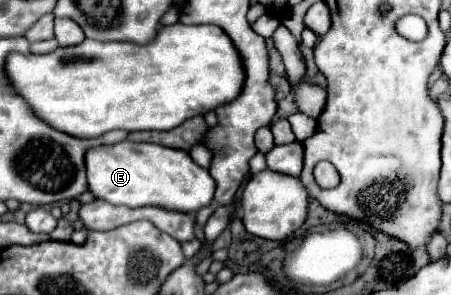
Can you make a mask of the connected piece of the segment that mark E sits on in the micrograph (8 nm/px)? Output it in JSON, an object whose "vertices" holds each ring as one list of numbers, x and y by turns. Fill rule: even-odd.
{"vertices":[[123,140,113,146,97,146,87,150,87,182,95,198,115,206,159,206,165,210,193,214,213,202,215,180,205,168,195,164,185,150,175,150,151,142]]}

